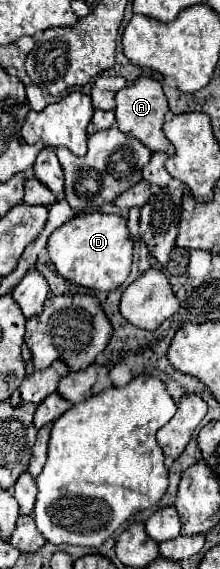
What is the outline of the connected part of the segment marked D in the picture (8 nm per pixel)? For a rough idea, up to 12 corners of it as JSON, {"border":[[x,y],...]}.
{"border":[[87,213],[49,237],[69,283],[113,291],[129,277],[123,217]]}

